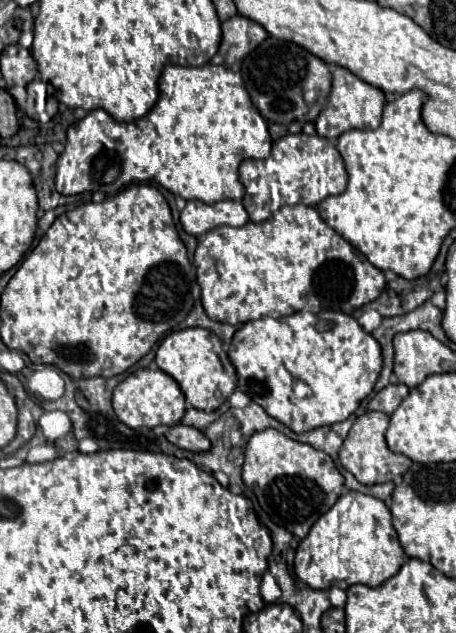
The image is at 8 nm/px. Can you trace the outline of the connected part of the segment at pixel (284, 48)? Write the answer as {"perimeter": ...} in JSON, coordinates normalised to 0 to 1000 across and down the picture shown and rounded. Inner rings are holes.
{"perimeter":[[[588,58],[531,96],[531,125],[548,147],[553,163],[588,191],[636,194],[636,191],[689,191],[711,172],[724,147],[724,109],[719,103],[662,77],[649,68]]]}

